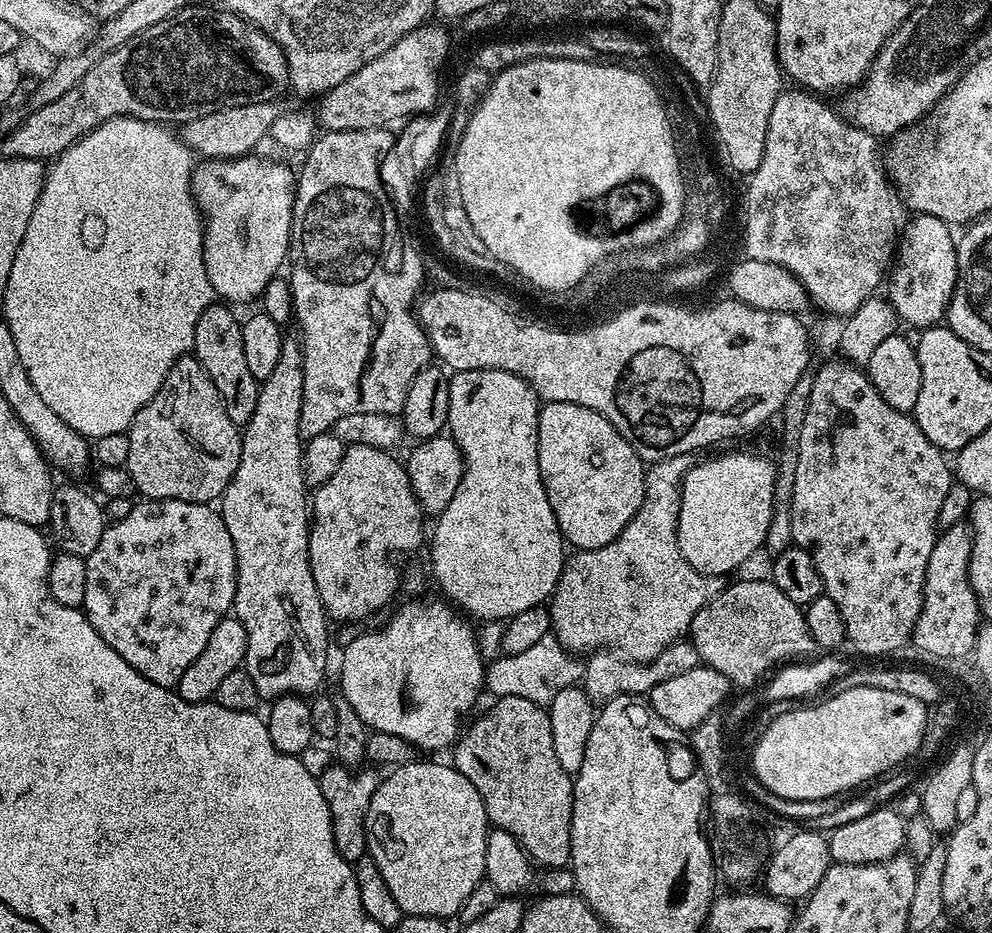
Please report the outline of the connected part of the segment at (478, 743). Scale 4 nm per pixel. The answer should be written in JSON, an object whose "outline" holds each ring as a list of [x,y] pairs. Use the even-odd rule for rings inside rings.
{"outline":[[[501,696],[495,703],[489,712],[482,713],[461,731],[450,752],[451,763],[471,782],[474,790],[478,790],[489,825],[516,837],[537,865],[563,868],[572,858],[573,777],[562,770],[558,754],[554,754],[554,734],[550,734],[548,709],[516,696]]]}

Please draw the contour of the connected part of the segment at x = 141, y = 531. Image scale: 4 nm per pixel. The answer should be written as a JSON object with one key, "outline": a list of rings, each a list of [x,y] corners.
{"outline":[[[141,499],[126,518],[109,523],[102,542],[86,558],[86,598],[82,609],[98,634],[138,674],[163,688],[175,689],[186,666],[206,650],[214,626],[236,603],[236,555],[230,530],[215,507],[181,500]]]}

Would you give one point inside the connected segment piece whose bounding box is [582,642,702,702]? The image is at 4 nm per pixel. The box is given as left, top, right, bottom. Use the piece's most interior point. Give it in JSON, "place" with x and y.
{"place":[605,676]}

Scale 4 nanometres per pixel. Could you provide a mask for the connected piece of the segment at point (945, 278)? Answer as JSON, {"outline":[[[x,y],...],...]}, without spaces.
{"outline":[[[928,214],[915,215],[914,219],[901,231],[894,265],[890,274],[890,293],[888,299],[895,309],[897,317],[904,323],[908,322],[917,328],[933,327],[947,313],[948,301],[951,300],[959,276],[959,260],[956,254],[957,241],[952,236],[951,227],[938,217]]]}

